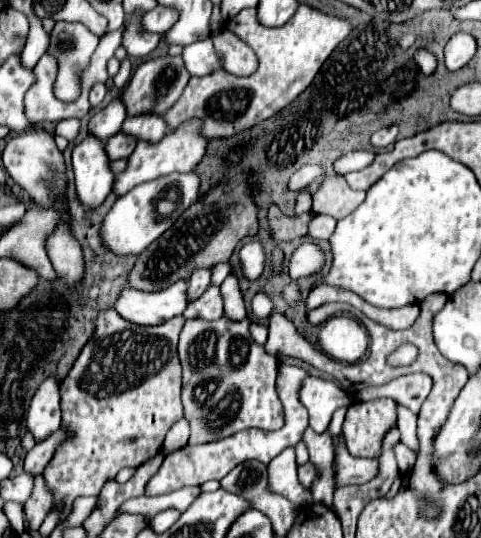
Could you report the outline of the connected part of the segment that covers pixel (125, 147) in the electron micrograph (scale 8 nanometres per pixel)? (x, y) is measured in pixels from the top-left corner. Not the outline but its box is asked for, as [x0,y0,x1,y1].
[107,131,137,161]

